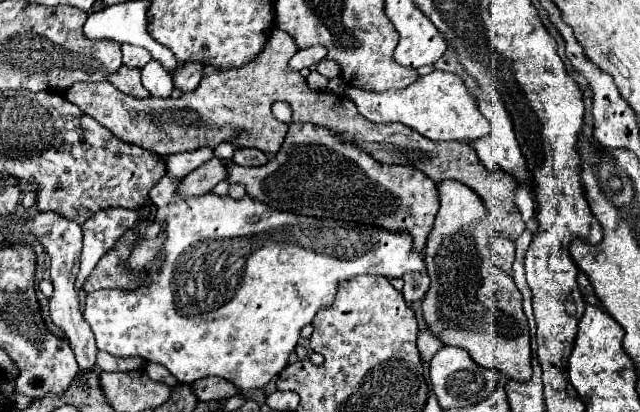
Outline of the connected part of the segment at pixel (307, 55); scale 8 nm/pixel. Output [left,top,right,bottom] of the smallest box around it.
[289,45,327,71]

